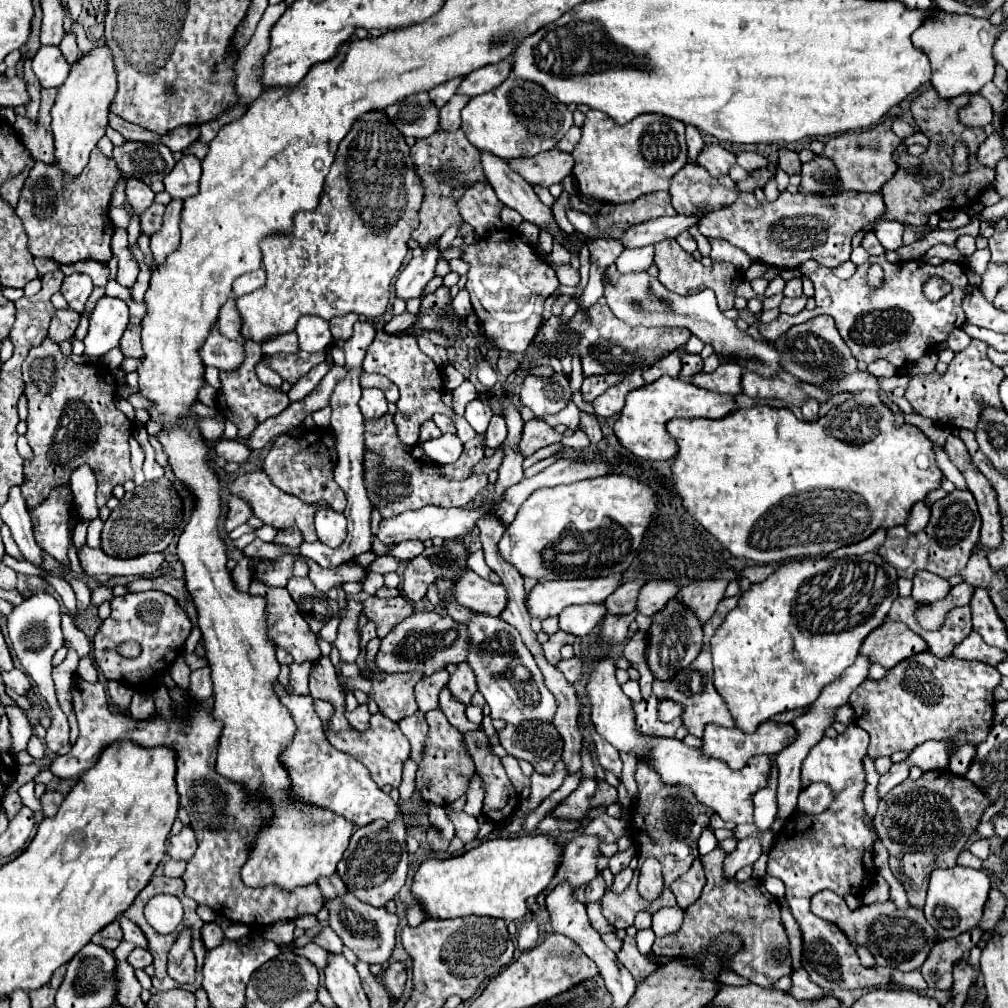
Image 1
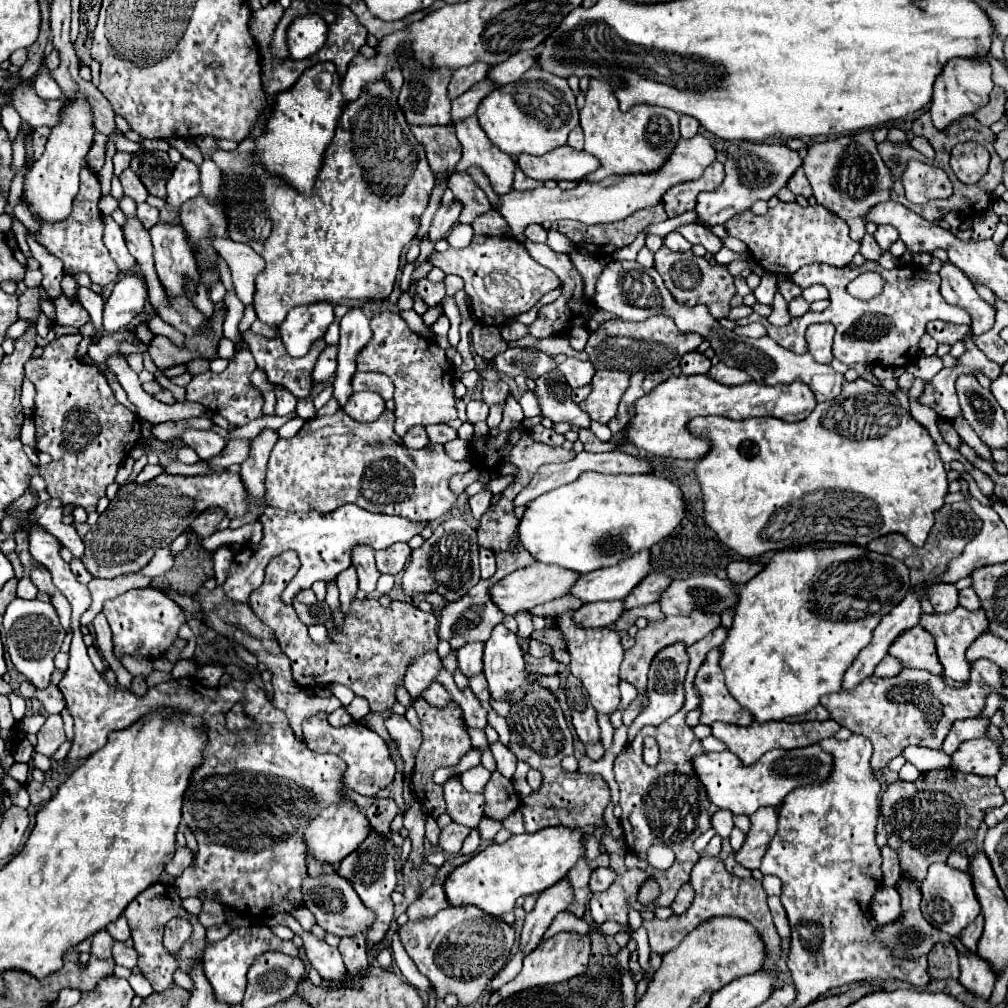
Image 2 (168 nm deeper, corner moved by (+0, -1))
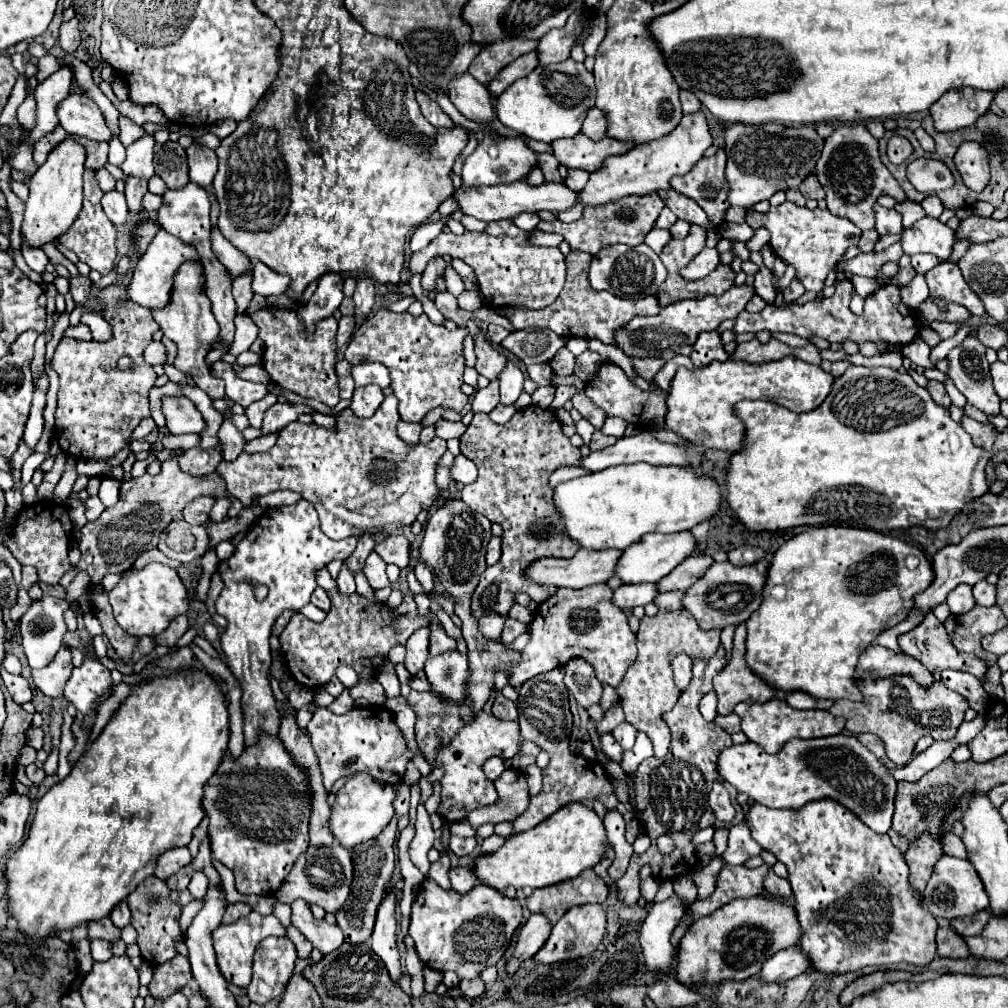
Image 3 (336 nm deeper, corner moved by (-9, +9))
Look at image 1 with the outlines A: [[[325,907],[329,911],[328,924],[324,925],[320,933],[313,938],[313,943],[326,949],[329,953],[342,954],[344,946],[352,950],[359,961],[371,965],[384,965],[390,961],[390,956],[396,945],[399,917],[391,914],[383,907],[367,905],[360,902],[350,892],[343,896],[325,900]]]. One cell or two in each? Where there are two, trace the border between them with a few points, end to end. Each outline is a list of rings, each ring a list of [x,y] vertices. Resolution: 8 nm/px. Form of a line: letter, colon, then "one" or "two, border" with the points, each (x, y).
A: two, border (328, 924), (336, 935), (344, 945)

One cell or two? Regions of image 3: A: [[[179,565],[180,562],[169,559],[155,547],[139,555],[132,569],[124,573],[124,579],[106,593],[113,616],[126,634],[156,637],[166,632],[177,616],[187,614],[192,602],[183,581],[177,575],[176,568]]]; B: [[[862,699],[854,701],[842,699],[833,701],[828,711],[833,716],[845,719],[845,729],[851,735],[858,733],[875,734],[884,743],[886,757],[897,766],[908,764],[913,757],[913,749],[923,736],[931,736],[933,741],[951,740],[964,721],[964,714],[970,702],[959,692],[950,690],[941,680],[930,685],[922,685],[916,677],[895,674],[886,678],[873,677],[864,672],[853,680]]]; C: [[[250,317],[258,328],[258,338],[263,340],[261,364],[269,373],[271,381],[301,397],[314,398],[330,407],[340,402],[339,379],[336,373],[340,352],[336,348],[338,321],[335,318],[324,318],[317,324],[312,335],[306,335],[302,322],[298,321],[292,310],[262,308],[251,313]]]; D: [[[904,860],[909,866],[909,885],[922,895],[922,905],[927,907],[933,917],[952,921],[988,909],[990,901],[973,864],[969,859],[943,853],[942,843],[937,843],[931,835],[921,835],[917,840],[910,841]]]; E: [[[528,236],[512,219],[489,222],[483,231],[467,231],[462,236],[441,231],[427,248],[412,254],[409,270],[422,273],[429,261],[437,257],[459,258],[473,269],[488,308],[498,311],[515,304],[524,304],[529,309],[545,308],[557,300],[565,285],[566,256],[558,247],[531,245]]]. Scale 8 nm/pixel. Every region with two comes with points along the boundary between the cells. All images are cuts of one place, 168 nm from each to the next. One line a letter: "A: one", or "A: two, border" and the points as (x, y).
A: two, border (175, 569), (169, 565), (151, 562), (138, 570), (131, 570)
B: one
C: one
D: two, border (943, 853), (934, 864), (922, 894)
E: one

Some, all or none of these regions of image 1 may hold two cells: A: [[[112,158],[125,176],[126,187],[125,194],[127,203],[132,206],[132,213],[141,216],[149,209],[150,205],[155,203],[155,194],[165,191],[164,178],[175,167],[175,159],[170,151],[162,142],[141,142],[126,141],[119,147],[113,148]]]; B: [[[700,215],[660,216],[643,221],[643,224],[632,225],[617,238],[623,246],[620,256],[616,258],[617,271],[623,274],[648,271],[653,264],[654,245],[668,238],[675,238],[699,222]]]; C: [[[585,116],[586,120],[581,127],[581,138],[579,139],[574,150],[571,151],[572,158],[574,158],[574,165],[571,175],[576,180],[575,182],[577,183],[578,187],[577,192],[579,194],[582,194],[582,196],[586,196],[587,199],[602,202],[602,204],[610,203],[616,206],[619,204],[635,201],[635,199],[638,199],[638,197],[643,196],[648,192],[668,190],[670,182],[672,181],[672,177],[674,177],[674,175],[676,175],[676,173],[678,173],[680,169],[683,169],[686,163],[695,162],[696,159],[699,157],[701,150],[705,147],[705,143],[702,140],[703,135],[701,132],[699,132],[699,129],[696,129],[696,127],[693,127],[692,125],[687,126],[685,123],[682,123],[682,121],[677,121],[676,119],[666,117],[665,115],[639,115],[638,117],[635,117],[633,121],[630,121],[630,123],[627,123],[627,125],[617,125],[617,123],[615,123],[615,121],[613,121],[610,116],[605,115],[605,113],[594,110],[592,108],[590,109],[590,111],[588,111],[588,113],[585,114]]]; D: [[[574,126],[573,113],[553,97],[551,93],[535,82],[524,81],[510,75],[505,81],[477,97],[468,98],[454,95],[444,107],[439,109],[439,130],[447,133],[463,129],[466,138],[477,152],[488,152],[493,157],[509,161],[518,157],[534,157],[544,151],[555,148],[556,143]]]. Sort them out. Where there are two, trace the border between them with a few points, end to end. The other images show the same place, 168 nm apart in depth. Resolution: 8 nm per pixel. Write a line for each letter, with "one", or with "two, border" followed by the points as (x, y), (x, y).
A: two, border (126, 179), (128, 177), (135, 177), (155, 193)
B: two, border (653, 245), (645, 244), (635, 248), (623, 249)
C: two, border (686, 125), (684, 137), (689, 161)
D: two, border (470, 98), (461, 108), (461, 127)

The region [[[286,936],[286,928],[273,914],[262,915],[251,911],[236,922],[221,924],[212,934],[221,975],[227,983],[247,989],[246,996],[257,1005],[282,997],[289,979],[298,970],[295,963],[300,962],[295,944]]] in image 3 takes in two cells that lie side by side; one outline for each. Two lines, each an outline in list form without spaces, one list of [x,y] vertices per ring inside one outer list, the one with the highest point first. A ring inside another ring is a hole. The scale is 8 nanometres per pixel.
[[[254,911],[236,922],[221,924],[214,930],[212,939],[216,961],[227,983],[247,989],[252,981],[252,961],[257,945],[261,943],[261,940],[271,936],[286,937],[287,930],[273,914],[262,915]]]
[[[271,936],[261,940],[252,961],[252,981],[246,990],[250,1002],[265,1005],[277,997],[282,997],[289,979],[298,970],[295,968],[295,963],[299,964],[299,962],[295,944],[289,938]]]

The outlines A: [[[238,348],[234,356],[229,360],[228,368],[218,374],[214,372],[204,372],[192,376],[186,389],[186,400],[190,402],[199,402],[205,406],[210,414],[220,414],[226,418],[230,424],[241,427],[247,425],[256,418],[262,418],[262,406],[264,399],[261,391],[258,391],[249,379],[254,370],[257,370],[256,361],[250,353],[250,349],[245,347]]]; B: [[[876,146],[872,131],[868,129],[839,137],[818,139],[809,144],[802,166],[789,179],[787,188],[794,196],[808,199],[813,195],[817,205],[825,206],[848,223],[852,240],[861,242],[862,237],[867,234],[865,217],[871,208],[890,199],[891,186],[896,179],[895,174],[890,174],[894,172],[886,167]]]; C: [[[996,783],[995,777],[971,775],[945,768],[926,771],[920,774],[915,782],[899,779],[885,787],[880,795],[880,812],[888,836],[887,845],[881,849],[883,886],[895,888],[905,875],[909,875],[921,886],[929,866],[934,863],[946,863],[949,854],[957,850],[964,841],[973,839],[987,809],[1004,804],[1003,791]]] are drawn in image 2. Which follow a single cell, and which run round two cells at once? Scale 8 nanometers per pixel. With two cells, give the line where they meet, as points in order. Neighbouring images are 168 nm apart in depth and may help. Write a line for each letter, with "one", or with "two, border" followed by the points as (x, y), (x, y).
A: one
B: two, border (801, 168), (807, 181), (813, 194)
C: two, border (887, 845), (896, 852), (901, 872), (904, 875)

